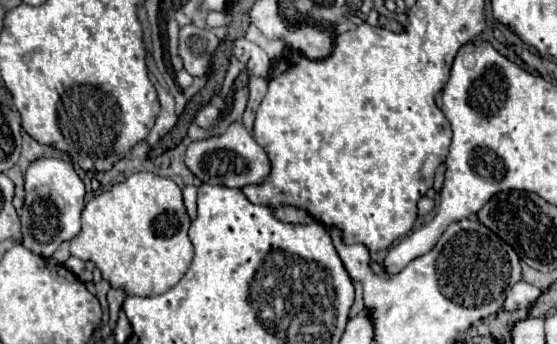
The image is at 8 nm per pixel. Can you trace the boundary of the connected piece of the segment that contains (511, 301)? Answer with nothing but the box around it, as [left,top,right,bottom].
[504,282,540,312]

